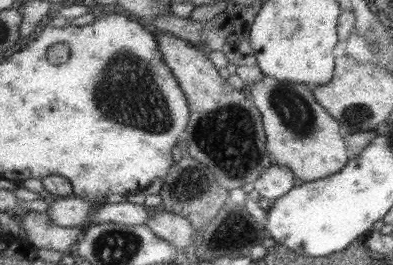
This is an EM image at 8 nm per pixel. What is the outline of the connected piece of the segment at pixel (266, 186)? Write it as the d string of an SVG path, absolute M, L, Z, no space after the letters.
M276 162L271 168L267 168L267 172L264 172L261 179L257 180L254 188L262 197L277 202L289 194L299 183L293 168L281 166Z

